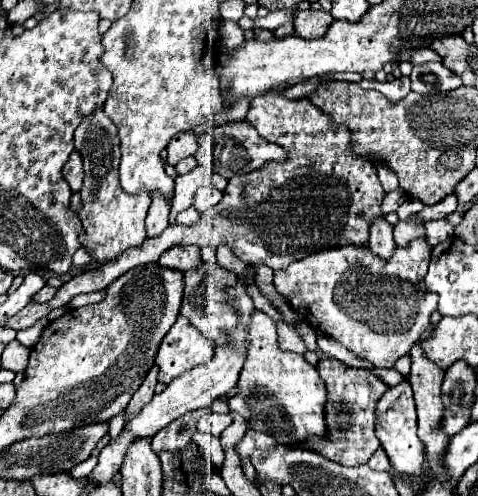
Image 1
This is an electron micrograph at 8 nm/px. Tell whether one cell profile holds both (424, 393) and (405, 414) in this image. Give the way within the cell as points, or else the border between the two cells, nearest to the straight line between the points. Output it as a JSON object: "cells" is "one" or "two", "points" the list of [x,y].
{"cells":"two","points":[[408,381],[409,384],[411,384],[411,388],[413,389],[414,401],[416,404],[416,413],[418,416],[418,435],[425,447],[427,466]]}

